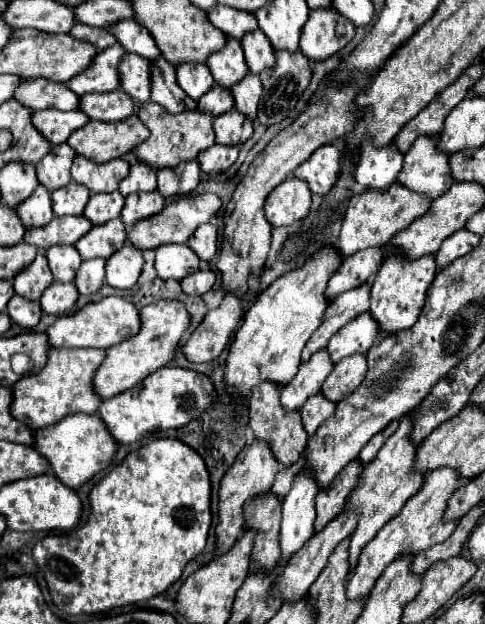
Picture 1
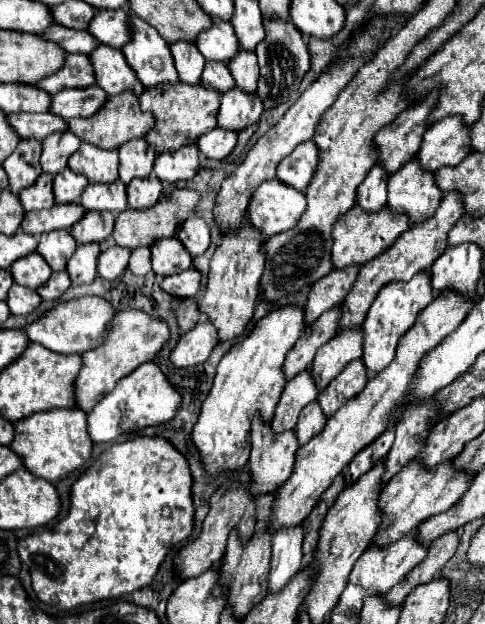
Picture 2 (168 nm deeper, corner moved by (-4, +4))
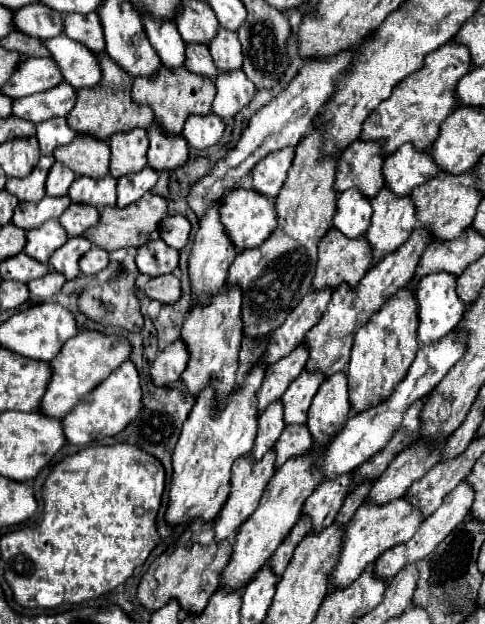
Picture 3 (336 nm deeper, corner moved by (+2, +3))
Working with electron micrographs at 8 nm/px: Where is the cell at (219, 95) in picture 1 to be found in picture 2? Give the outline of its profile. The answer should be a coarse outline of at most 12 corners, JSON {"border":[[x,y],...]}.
{"border":[[206,64],[202,86],[218,94],[236,84],[224,64]]}

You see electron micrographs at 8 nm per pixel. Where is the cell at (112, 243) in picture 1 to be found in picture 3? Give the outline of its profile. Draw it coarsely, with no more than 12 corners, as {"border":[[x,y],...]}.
{"border":[[72,203],[60,217],[70,237],[96,225],[100,213],[92,205]]}

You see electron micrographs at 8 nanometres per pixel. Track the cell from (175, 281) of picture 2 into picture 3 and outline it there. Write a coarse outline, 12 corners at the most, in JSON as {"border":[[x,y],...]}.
{"border":[[158,275],[144,285],[144,293],[162,305],[180,297],[174,275]]}

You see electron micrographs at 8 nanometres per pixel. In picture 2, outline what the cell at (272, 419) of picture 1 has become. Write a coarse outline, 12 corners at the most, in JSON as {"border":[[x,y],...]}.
{"border":[[254,414],[250,476],[258,496],[294,472],[296,432]]}

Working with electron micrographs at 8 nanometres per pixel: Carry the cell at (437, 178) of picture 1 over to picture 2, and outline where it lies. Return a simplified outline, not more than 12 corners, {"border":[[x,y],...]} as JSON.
{"border":[[408,160],[388,180],[388,206],[422,222],[444,192],[434,172]]}

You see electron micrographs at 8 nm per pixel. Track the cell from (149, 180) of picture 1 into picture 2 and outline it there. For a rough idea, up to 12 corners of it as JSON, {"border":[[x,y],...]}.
{"border":[[144,138],[122,144],[120,180],[148,178],[156,152]]}

